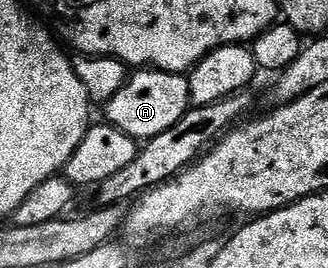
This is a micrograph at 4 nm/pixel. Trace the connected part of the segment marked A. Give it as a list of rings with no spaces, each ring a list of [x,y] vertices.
[[[141,67],[125,81],[119,91],[103,107],[104,120],[128,137],[144,143],[155,135],[163,135],[191,108],[189,78],[180,73],[164,73],[161,69]]]

